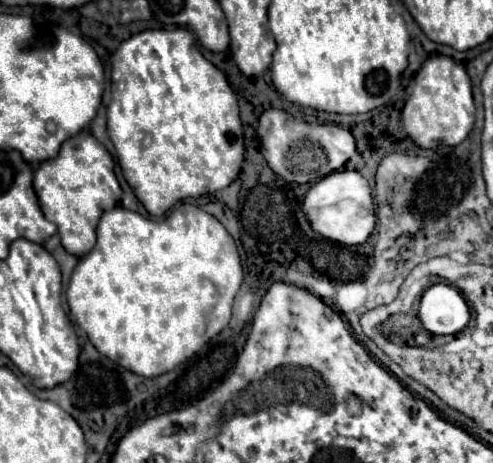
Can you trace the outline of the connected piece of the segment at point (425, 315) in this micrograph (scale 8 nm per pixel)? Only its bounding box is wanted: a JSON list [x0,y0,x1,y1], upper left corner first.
[419,284,471,334]

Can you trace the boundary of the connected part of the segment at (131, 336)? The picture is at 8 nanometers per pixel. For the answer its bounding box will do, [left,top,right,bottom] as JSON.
[66,202,243,378]

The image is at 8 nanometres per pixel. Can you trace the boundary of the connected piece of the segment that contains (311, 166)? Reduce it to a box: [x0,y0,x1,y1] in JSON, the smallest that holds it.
[257,108,355,184]

